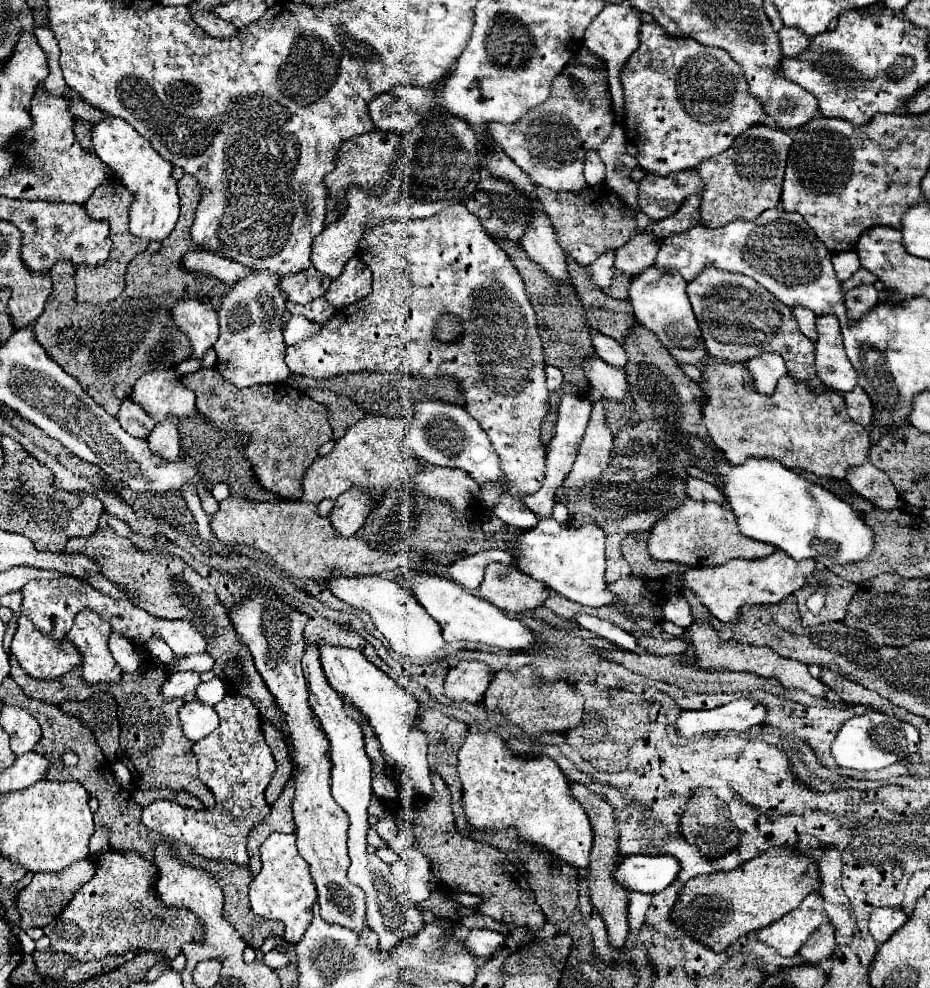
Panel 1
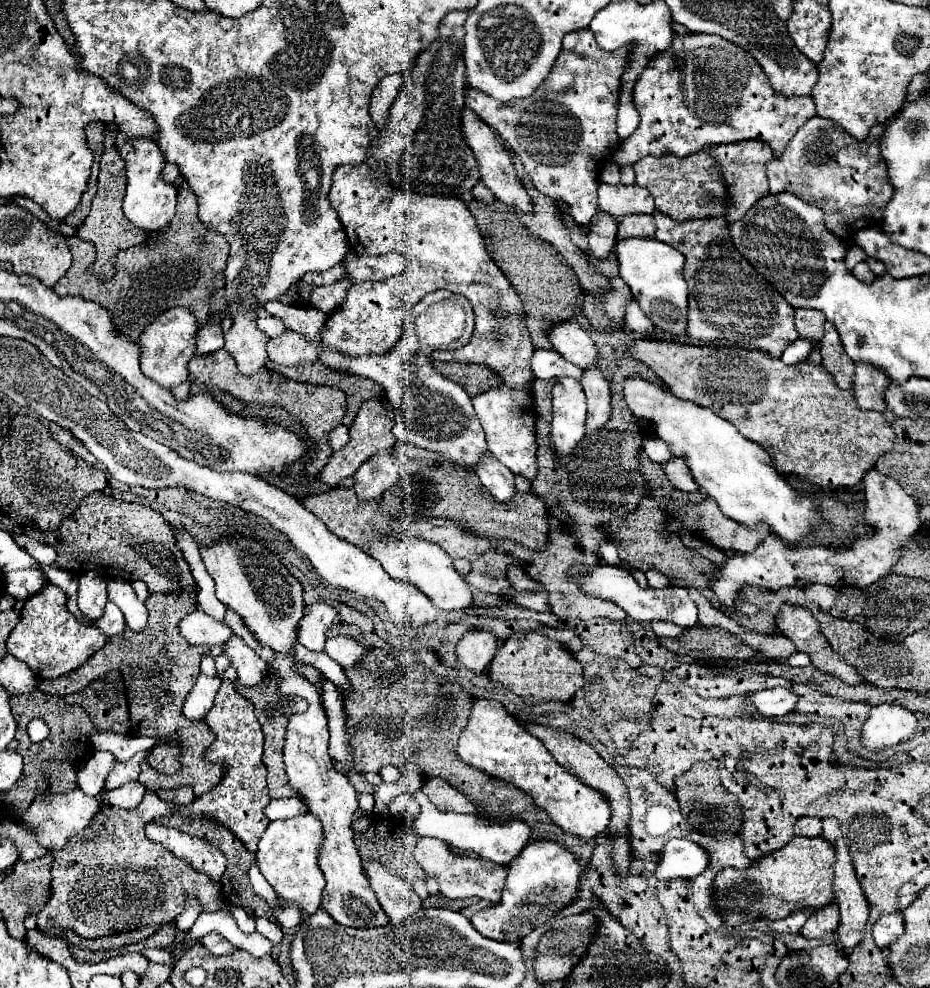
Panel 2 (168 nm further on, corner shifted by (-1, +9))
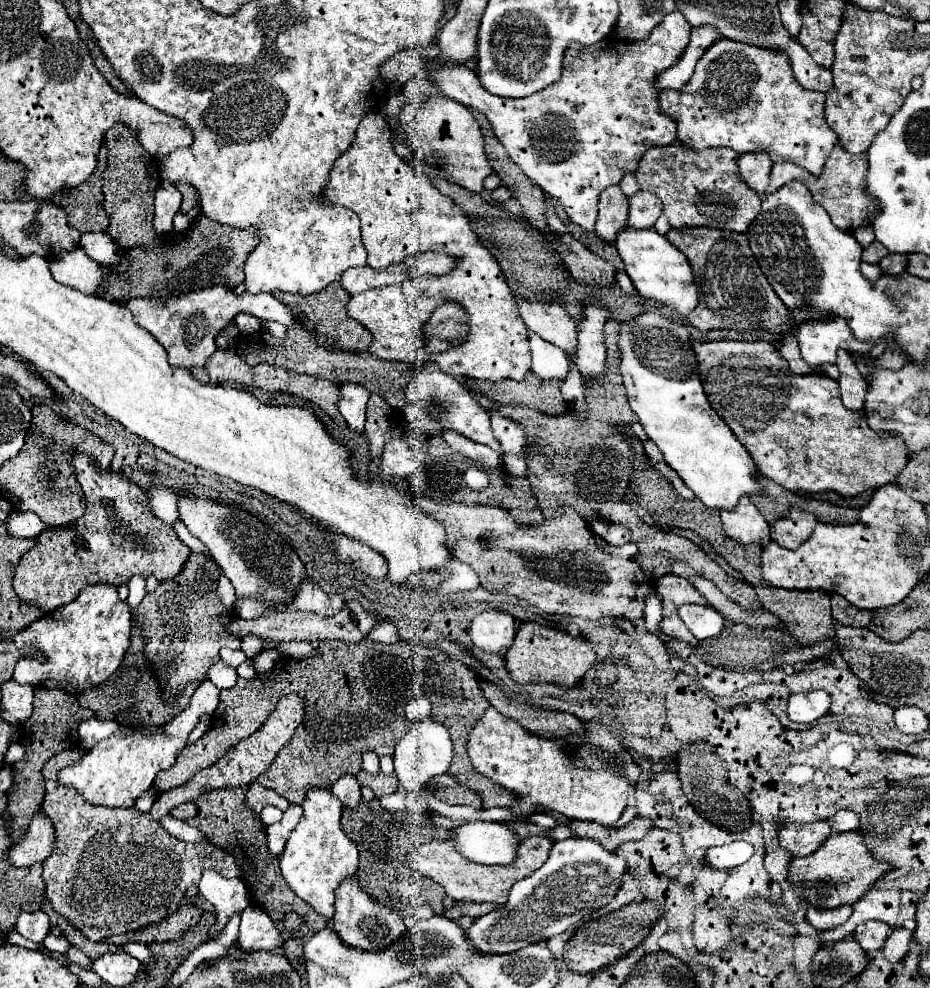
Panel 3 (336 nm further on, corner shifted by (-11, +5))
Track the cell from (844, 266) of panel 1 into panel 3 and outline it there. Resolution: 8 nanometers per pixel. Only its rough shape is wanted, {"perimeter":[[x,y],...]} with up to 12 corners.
{"perimeter":[[875,240],[865,248],[863,262],[877,264],[889,250]]}

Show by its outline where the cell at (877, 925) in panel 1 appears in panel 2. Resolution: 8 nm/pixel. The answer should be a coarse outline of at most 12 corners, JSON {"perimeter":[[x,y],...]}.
{"perimeter":[[901,912],[879,918],[871,934],[879,948],[903,934]]}

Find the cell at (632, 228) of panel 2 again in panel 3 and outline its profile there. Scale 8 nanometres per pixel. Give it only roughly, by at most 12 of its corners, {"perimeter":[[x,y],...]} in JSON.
{"perimeter":[[651,192],[629,198],[627,226],[653,228],[661,200]]}

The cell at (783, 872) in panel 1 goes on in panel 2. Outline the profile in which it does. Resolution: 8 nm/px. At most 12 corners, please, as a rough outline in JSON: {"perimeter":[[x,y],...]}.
{"perimeter":[[795,836],[747,870],[725,868],[727,926],[835,900],[835,846]]}

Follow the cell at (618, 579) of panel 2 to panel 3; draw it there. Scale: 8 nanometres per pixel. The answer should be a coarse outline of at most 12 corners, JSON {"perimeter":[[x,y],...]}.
{"perimeter":[[701,604],[679,606],[679,618],[697,640],[717,636],[721,614]]}

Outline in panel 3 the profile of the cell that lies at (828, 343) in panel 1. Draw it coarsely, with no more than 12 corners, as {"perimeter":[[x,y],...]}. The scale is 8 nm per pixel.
{"perimeter":[[847,350],[837,352],[841,400],[863,408],[867,380]]}

